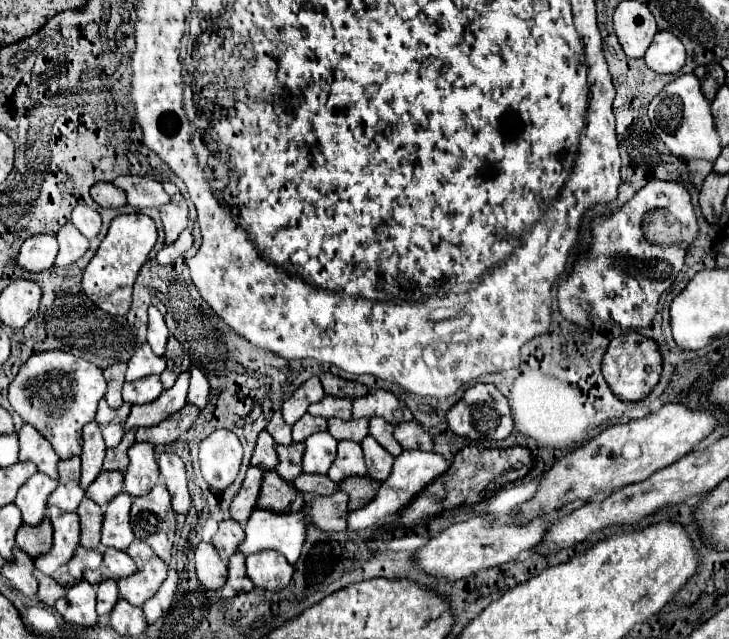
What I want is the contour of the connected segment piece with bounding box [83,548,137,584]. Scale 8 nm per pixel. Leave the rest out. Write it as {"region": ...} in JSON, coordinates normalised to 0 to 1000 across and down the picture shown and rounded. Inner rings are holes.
{"region":[[[147,858],[141,867],[141,879],[133,892],[117,892],[117,905],[128,914],[139,914],[141,908],[166,908],[174,905],[177,898],[182,898],[182,892],[188,892],[182,873],[177,873],[174,864],[158,861],[158,858]]]}

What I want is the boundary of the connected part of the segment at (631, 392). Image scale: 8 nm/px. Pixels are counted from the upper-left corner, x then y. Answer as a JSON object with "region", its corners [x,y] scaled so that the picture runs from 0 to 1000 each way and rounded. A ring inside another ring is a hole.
{"region":[[[871,520],[841,529],[841,535],[835,538],[835,548],[827,560],[827,588],[835,598],[835,607],[841,610],[841,617],[846,623],[866,626],[866,629],[882,626],[890,620],[890,613],[904,598],[907,576],[909,576],[909,563],[907,563],[901,535],[896,529],[888,529],[888,526],[879,526]]]}

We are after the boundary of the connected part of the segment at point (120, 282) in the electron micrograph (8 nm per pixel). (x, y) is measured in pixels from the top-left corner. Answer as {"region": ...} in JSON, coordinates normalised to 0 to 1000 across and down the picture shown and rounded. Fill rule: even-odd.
{"region":[[[166,335],[160,338],[147,369],[141,372],[133,397],[122,410],[122,416],[114,426],[114,457],[119,466],[125,466],[141,488],[152,495],[171,495],[180,482],[180,460],[182,460],[182,441],[199,413],[204,394],[210,391],[215,379],[215,357],[210,341],[199,335]]]}

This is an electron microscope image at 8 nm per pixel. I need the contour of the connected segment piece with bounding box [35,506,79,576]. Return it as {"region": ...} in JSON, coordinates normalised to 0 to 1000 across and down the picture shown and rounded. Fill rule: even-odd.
{"region":[[[70,792],[67,811],[73,820],[73,854],[64,867],[53,867],[48,873],[48,889],[64,901],[92,883],[108,854],[108,808],[103,801],[86,801]]]}

